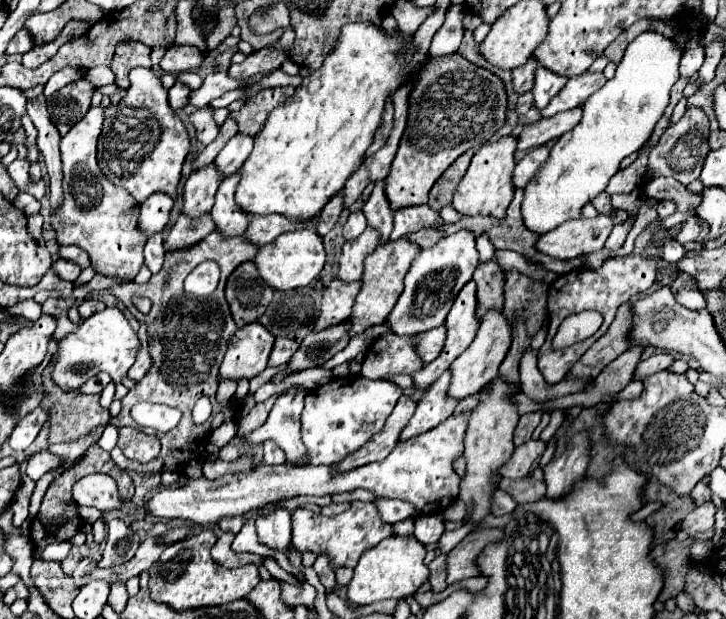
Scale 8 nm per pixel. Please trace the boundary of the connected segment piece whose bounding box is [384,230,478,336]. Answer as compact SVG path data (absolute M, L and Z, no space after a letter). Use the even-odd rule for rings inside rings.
M470 230L450 234L442 238L436 246L422 250L422 254L412 262L404 278L404 292L398 298L398 304L390 312L384 326L392 328L396 334L402 336L402 334L420 334L444 324L456 294L472 278L476 266L478 266L478 250L474 232Z

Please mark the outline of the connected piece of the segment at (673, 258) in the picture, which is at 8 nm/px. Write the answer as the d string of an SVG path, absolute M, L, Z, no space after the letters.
M672 240L670 246L664 246L664 252L666 252L664 254L666 262L678 262L678 260L682 260L682 256L688 254L688 250L684 246L680 246L676 240Z

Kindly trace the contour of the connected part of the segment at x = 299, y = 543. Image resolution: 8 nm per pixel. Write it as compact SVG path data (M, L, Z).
M352 502L352 506L334 518L326 518L322 514L314 514L312 510L306 508L296 508L292 512L292 544L304 552L304 550L312 550L312 552L322 552L330 556L330 566L332 570L340 568L340 566L356 566L358 558L378 546L384 538L392 536L392 528L390 524L382 522L380 514L376 512L372 502Z

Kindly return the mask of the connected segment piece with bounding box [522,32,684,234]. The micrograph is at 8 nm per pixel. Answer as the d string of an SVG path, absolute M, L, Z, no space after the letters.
M644 32L642 36L636 36L628 44L616 68L616 76L586 100L586 104L582 106L584 116L580 124L574 126L572 132L566 132L564 136L558 138L558 142L550 150L548 162L534 176L534 180L524 188L526 194L522 202L522 216L528 230L546 234L570 218L580 218L580 208L608 186L608 180L618 172L618 164L632 152L638 152L648 142L656 122L662 118L670 102L670 90L680 78L678 62L682 54L684 50L678 48L678 42L666 38L660 32Z

